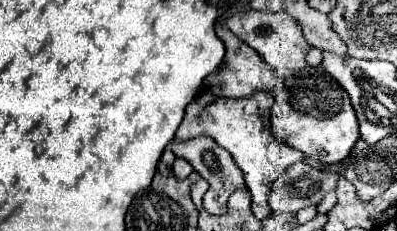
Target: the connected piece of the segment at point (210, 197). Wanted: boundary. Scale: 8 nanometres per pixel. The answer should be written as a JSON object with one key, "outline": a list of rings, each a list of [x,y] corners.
{"outline":[[[205,135],[187,139],[187,141],[177,141],[177,139],[173,139],[171,149],[173,149],[173,153],[175,153],[177,157],[187,159],[187,161],[193,165],[193,169],[209,183],[209,189],[207,189],[207,193],[205,193],[205,197],[203,197],[205,209],[207,209],[209,213],[213,213],[213,215],[217,215],[217,213],[219,213],[219,215],[227,213],[227,197],[235,191],[235,187],[245,187],[243,175],[241,175],[239,167],[235,167],[235,161],[231,159],[231,155],[227,155],[227,151],[223,151],[223,147],[219,147],[211,137],[205,137]]]}

